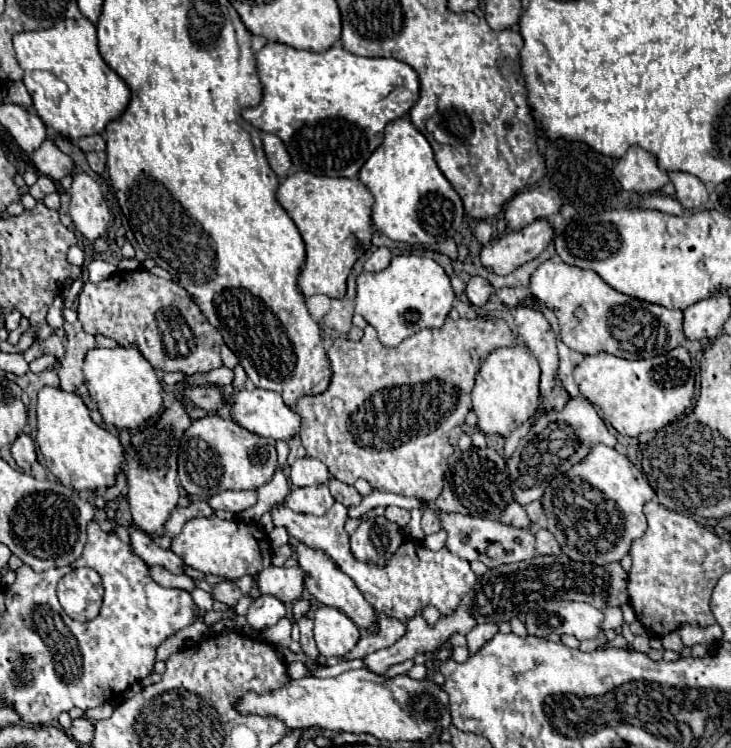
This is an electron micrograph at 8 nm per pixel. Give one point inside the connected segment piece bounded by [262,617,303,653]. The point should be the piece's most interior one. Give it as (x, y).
(280, 634)

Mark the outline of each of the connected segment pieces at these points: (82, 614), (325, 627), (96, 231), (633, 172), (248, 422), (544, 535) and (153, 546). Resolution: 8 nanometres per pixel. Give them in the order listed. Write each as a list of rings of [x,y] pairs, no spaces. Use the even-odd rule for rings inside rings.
[[[75,569],[57,585],[57,597],[63,611],[75,621],[91,621],[101,609],[103,585],[93,569]]]
[[[319,607],[315,613],[315,641],[321,655],[343,657],[359,641],[359,627],[339,609]]]
[[[79,171],[73,177],[73,185],[69,189],[71,195],[71,219],[89,241],[95,241],[107,231],[109,225],[109,207],[103,199],[99,183],[91,179],[87,173]]]
[[[637,145],[631,147],[627,157],[615,165],[613,175],[625,191],[635,191],[639,195],[655,193],[669,183],[669,175],[659,169],[655,155]]]
[[[241,389],[237,391],[235,395],[229,397],[231,405],[229,405],[229,413],[231,413],[231,419],[235,423],[239,423],[241,427],[249,429],[251,433],[255,435],[261,435],[261,437],[269,437],[269,439],[289,439],[293,435],[299,433],[299,427],[301,427],[301,417],[291,411],[279,393],[275,391],[267,391],[267,389]]]
[[[537,529],[535,539],[537,539],[537,551],[541,555],[559,555],[561,553],[561,547],[559,547],[555,535],[551,535],[551,531]]]
[[[133,529],[129,533],[129,545],[147,565],[163,565],[171,573],[183,573],[183,561],[171,549],[161,549],[145,531]]]

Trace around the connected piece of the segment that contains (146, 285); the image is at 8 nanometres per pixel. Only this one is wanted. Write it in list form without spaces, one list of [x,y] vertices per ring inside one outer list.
[[[147,269],[117,271],[99,283],[87,281],[79,293],[77,313],[87,333],[107,335],[119,345],[137,345],[159,371],[183,371],[191,375],[223,367],[219,355],[223,335],[219,335],[219,329],[207,323],[195,299],[181,285],[157,277]]]

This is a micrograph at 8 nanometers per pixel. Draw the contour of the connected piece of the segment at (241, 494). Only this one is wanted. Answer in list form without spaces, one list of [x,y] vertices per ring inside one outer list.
[[[223,491],[215,497],[209,499],[209,505],[219,511],[233,511],[233,513],[239,513],[239,511],[245,511],[249,507],[253,507],[257,503],[257,493],[255,491]]]

